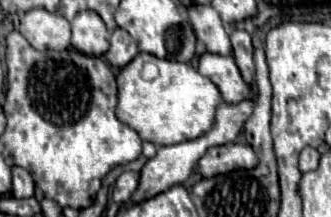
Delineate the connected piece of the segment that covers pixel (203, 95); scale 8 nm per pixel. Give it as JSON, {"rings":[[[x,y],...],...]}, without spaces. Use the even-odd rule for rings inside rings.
{"rings":[[[137,54],[127,68],[117,76],[119,80],[119,104],[117,116],[127,126],[135,128],[141,140],[147,140],[155,146],[171,146],[185,140],[195,140],[209,132],[215,124],[215,112],[221,104],[219,88],[199,74],[191,64],[159,60],[151,54]],[[145,62],[153,62],[159,68],[159,76],[151,82],[141,78]]]}

